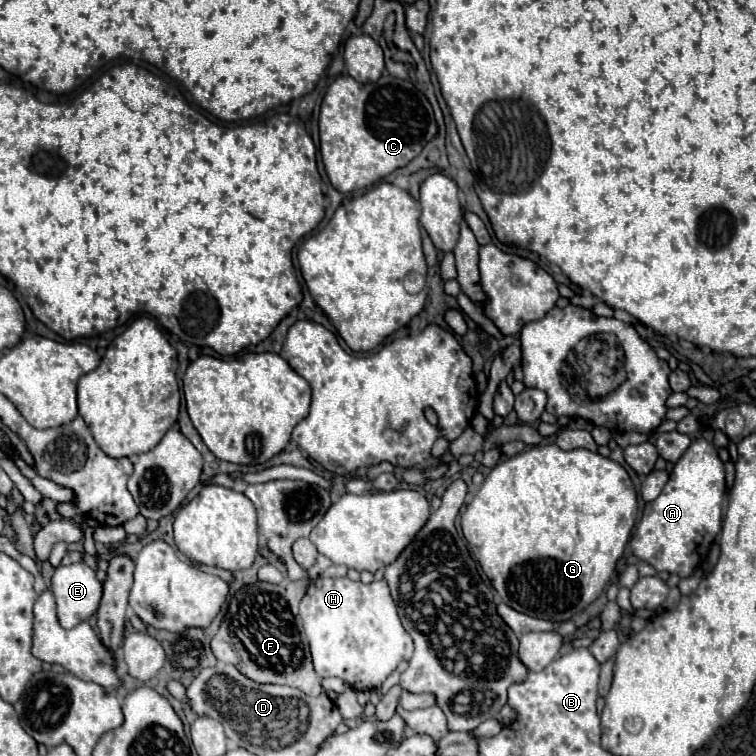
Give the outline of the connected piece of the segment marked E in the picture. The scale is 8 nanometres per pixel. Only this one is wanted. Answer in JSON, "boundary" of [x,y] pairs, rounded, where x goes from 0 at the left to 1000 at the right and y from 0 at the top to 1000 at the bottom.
{"boundary":[[[97,745],[75,750],[67,766],[67,782],[75,795],[75,819],[81,821],[81,829],[94,832],[107,821],[118,821],[118,816],[128,808],[128,800],[134,795],[134,779],[136,774],[128,769],[128,761],[118,747]]]}

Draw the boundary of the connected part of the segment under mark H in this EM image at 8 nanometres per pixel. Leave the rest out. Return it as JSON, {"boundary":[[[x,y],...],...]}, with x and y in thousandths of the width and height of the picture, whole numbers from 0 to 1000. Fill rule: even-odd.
{"boundary":[[[419,763],[409,771],[406,784],[398,792],[398,819],[403,840],[409,845],[417,888],[425,896],[448,896],[467,911],[493,911],[504,906],[530,874],[538,874],[546,866],[546,845],[528,821],[525,803],[509,769],[493,769],[488,774],[480,774],[478,769],[462,769],[459,763]]]}

